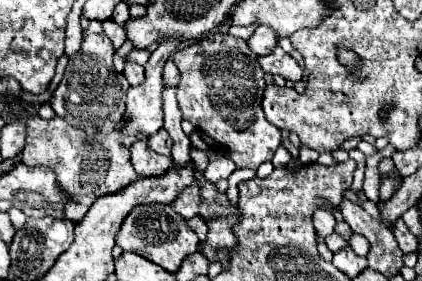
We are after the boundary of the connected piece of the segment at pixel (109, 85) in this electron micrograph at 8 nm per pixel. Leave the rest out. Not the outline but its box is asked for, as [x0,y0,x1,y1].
[50,21,128,133]

